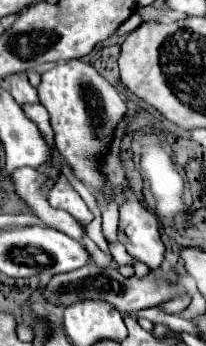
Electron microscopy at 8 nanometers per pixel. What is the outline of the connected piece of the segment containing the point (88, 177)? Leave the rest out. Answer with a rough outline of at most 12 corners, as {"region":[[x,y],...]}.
{"region":[[56,63],[38,97],[88,189],[126,103],[90,63]]}

